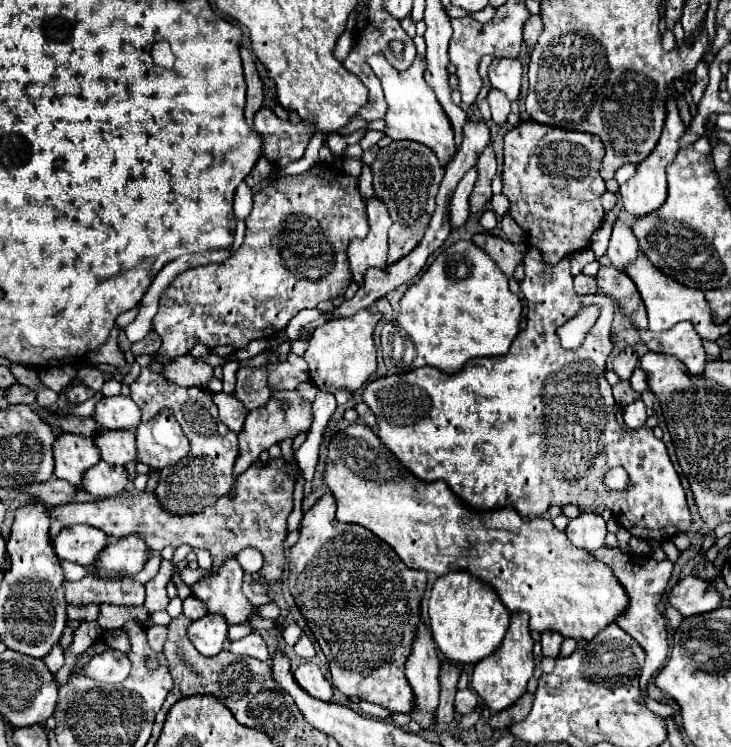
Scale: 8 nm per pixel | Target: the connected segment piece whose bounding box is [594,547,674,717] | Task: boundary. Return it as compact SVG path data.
M600 547L594 553L596 559L604 561L616 575L616 579L622 583L622 587L626 589L628 597L630 597L630 607L624 615L620 615L620 619L616 621L628 635L632 635L632 639L636 639L636 643L644 649L646 653L646 661L642 667L642 675L640 675L640 689L646 701L646 707L660 715L660 717L674 717L674 709L668 703L660 703L656 699L652 699L648 695L648 679L654 677L654 673L662 667L666 655L668 655L668 633L666 633L666 619L664 615L658 613L656 605L662 597L662 593L666 591L666 585L670 581L672 575L672 561L654 561L652 557L642 557L642 555L634 555L634 553L622 553L618 547L610 549L610 547Z

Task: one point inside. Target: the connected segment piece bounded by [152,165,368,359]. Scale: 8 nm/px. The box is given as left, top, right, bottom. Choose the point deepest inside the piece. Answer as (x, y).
(294, 255)

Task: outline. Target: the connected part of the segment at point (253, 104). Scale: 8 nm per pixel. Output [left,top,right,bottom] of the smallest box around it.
[242,45,264,123]

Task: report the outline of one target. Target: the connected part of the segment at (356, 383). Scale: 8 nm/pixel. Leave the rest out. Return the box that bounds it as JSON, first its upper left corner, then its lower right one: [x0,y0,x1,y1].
[304,309,378,393]

